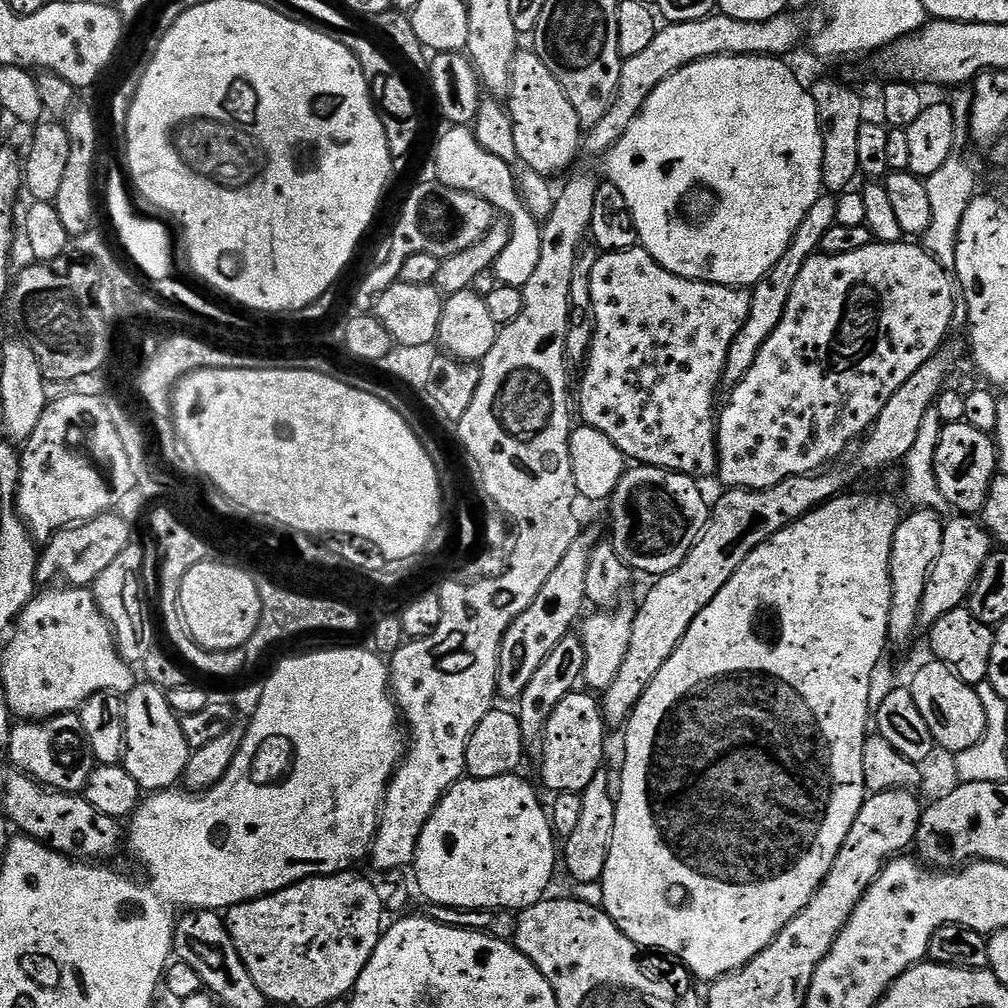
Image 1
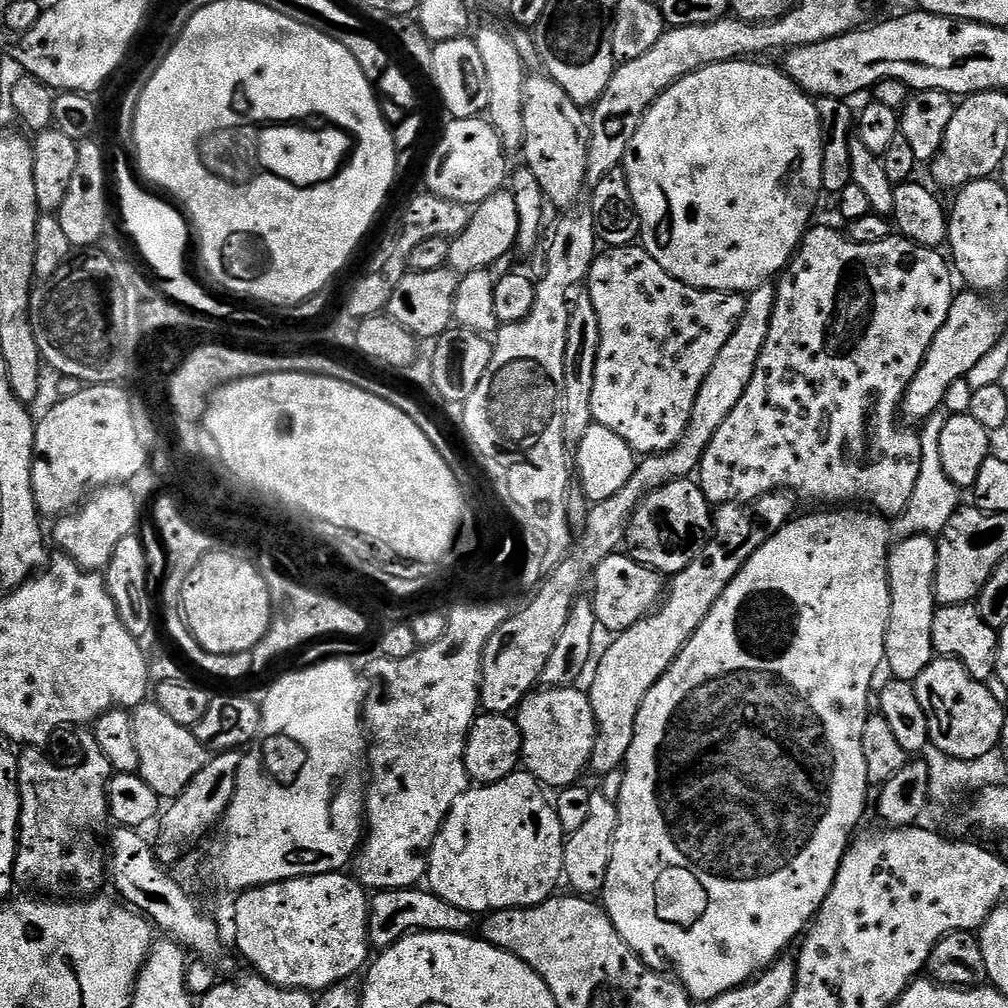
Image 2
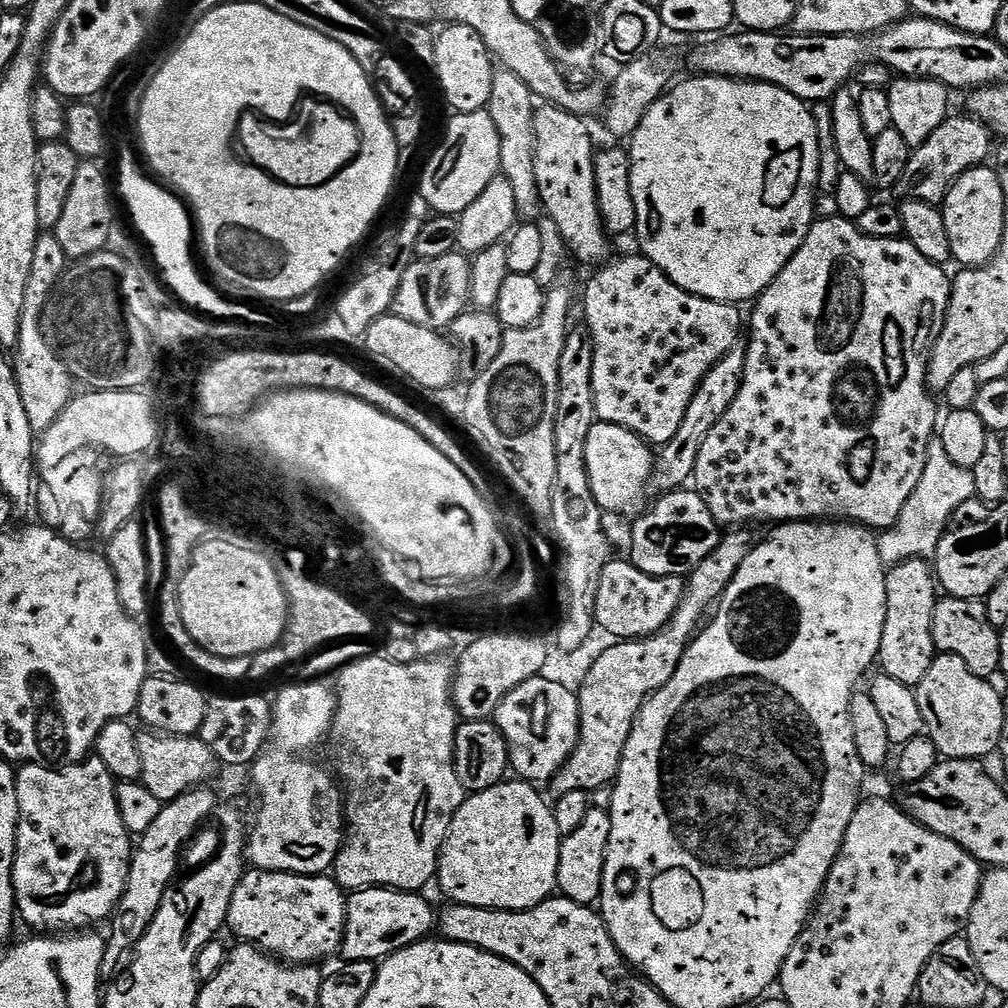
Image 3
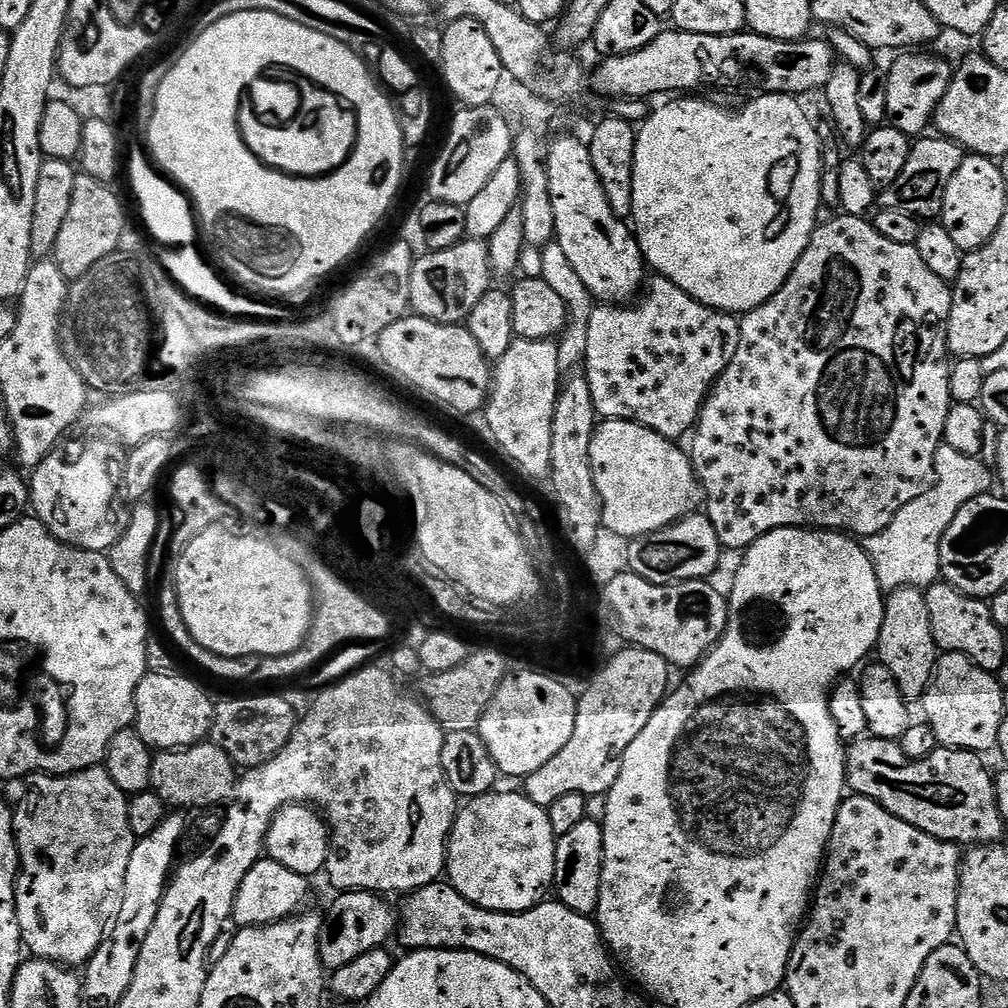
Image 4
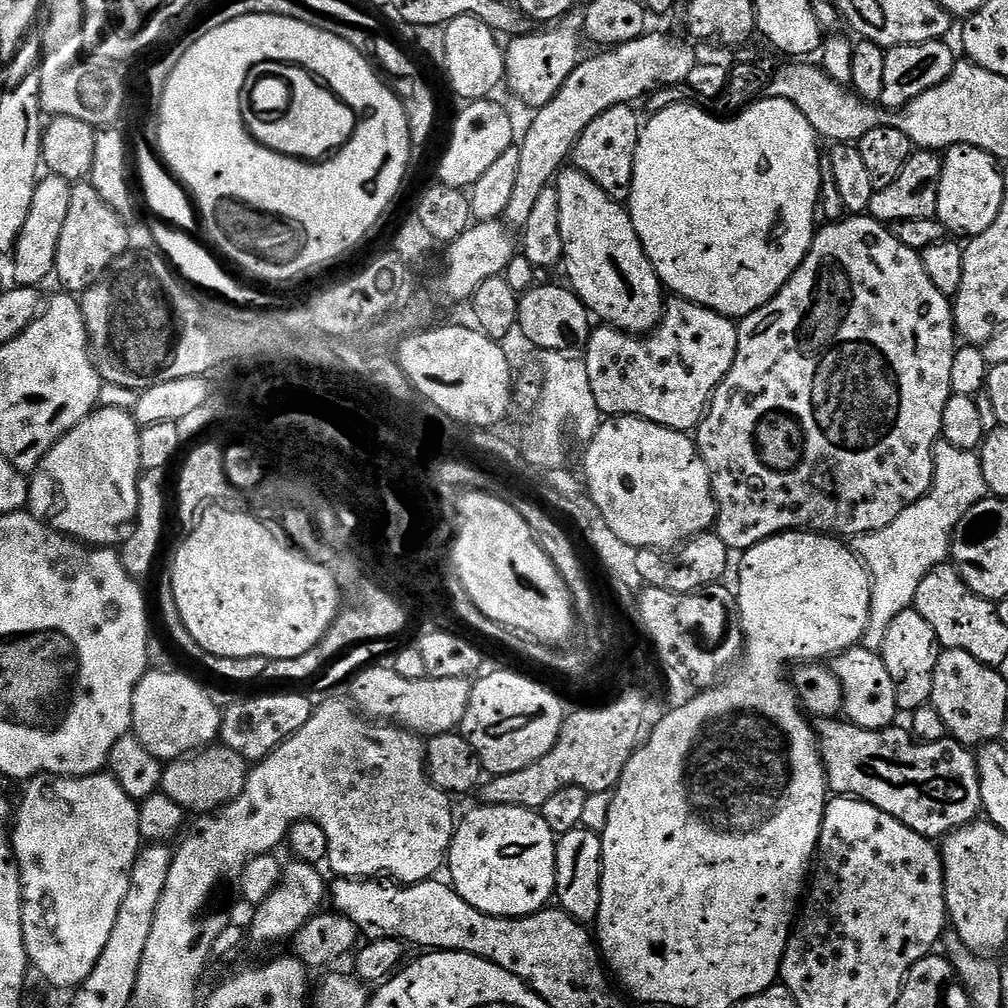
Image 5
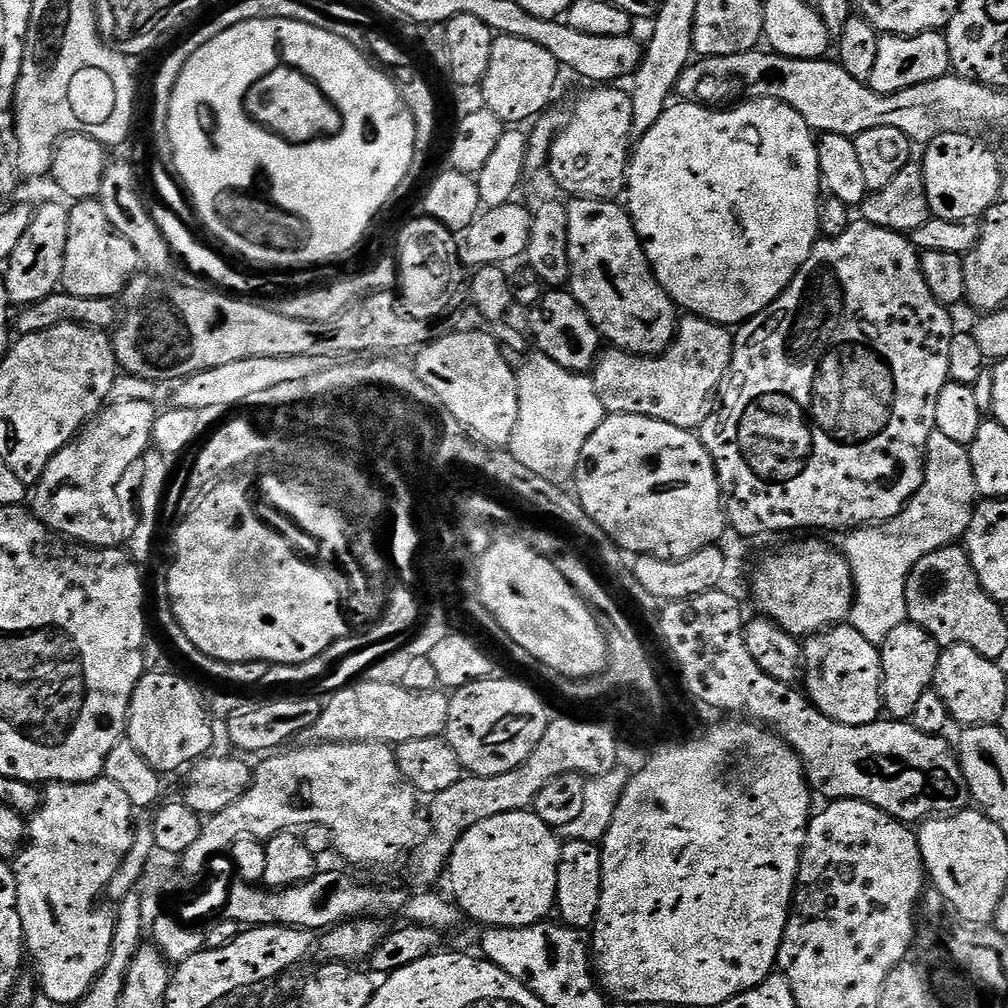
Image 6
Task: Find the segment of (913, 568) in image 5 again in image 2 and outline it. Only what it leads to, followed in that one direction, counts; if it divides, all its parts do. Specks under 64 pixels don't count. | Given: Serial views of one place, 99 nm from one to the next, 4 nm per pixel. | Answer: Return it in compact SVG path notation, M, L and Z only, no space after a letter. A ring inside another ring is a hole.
M943 411L932 413L919 429L918 435L922 442L922 470L918 470L918 483L914 486L914 494L910 494L908 508L902 515L895 517L890 532L897 541L911 536L939 537L944 527L954 518L954 514L962 507L961 489L956 487L950 478L946 478L946 470L942 470L942 426L946 416Z

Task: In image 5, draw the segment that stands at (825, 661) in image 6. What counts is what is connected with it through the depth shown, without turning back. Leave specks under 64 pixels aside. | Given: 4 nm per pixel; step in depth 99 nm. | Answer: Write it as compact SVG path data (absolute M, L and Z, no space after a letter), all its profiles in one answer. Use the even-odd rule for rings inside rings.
M863 646L847 648L831 661L830 667L842 686L843 715L851 723L866 730L893 727L895 720L892 719L898 716L894 678L890 678L890 670L886 670L886 662L880 652L871 652Z

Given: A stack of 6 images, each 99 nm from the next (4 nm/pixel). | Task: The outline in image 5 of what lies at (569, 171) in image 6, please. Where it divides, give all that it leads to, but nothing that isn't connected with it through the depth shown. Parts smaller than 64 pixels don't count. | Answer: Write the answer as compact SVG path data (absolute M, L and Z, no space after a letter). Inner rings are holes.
M619 104L606 110L578 138L572 149L571 163L582 174L589 176L612 200L627 201L632 195L632 175L634 174L634 154L640 141L642 120L636 117L635 107Z

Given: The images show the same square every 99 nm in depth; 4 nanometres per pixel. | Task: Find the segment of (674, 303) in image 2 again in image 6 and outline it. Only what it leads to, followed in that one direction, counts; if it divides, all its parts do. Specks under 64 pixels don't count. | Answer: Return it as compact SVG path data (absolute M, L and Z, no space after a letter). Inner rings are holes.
M688 314L677 323L675 340L660 356L635 356L608 346L596 357L590 377L608 414L634 414L696 430L712 413L720 385L728 374L733 339L725 325Z

